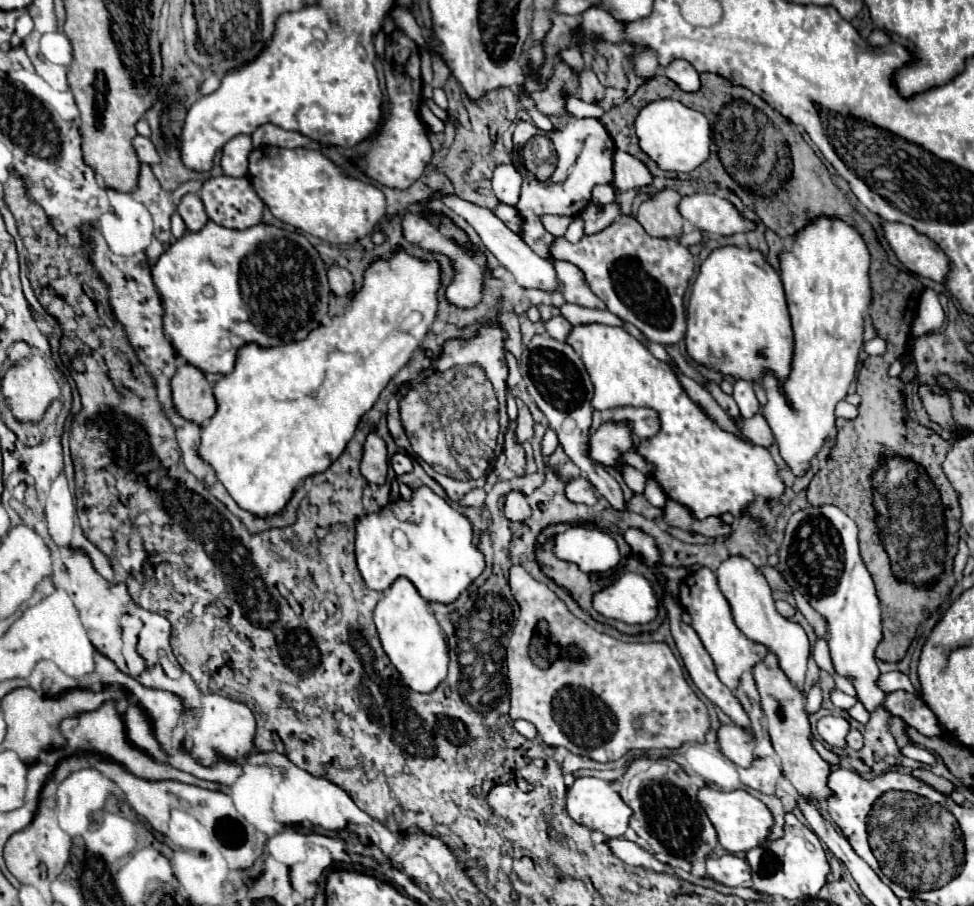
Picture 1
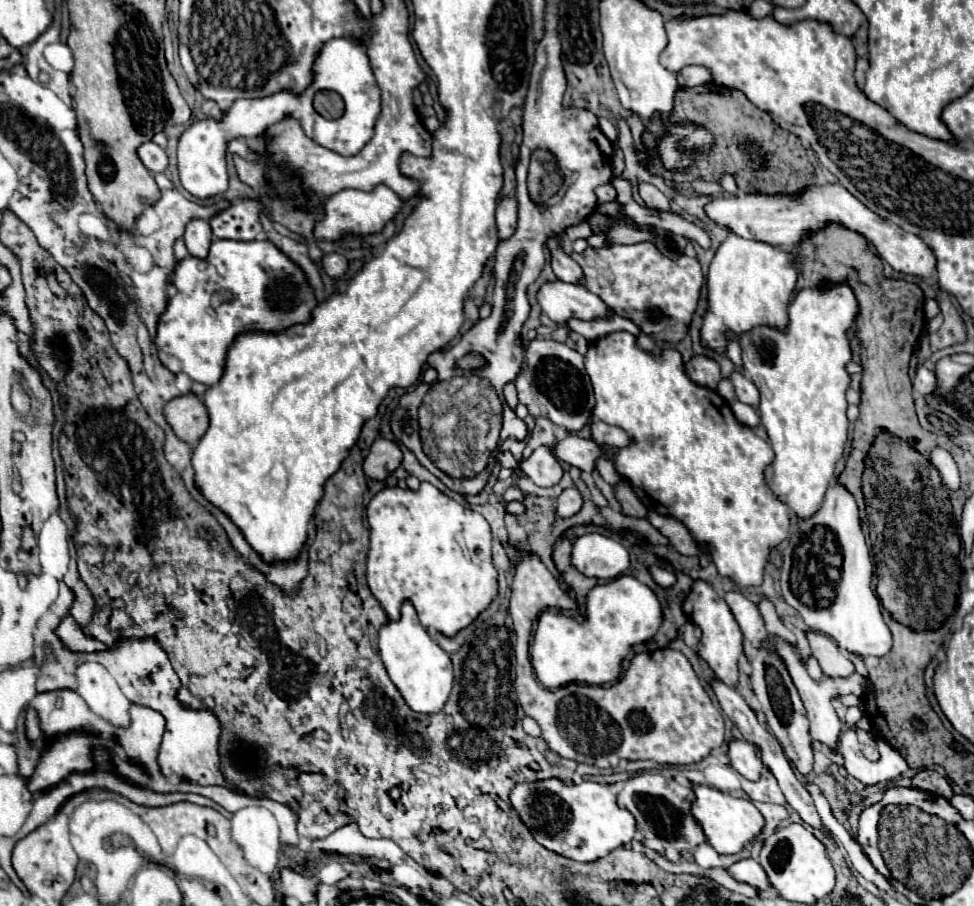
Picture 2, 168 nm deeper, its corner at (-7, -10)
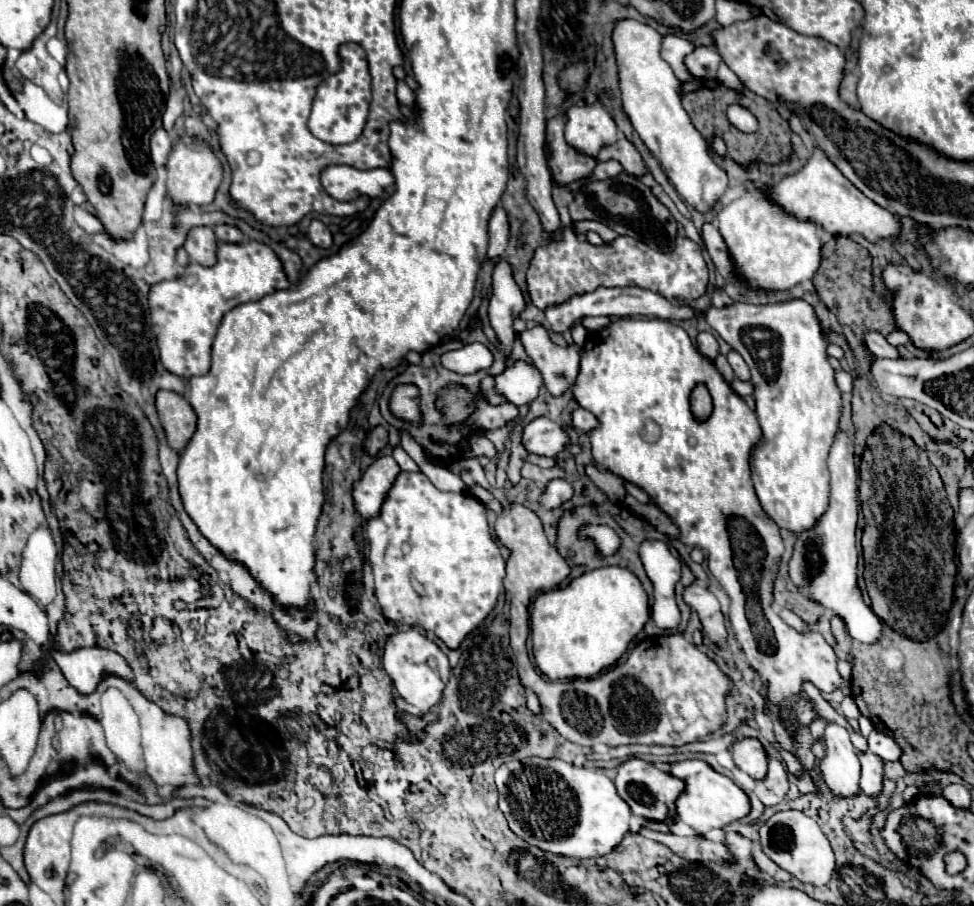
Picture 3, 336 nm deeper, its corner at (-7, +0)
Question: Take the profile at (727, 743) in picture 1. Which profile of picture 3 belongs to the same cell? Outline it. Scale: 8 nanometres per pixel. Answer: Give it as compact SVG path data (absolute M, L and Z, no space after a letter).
M743 738L731 746L733 762L747 772L751 778L759 780L767 772L767 754L757 738Z

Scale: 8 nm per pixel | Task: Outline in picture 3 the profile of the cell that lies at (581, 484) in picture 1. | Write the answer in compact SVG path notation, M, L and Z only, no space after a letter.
M551 480L549 486L545 488L543 496L541 496L541 506L551 510L551 508L559 508L561 504L569 502L573 498L573 486L567 480Z

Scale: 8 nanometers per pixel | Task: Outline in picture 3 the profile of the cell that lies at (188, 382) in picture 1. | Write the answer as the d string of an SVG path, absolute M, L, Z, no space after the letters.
M159 390L157 412L167 434L167 442L179 452L185 450L193 430L197 428L197 414L193 414L193 406L189 406L187 398L177 392Z

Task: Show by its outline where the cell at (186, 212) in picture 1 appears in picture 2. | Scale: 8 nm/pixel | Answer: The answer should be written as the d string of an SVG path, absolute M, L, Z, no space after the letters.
M193 220L185 228L183 242L185 242L185 246L187 246L187 250L189 250L191 256L195 256L195 258L207 258L209 246L211 246L211 238L213 238L213 232L209 228L209 222L205 222L205 220Z

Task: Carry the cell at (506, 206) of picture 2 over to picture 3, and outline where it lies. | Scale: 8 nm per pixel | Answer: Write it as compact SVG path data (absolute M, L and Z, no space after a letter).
M497 206L489 220L489 258L501 256L509 242L509 216L503 206Z

